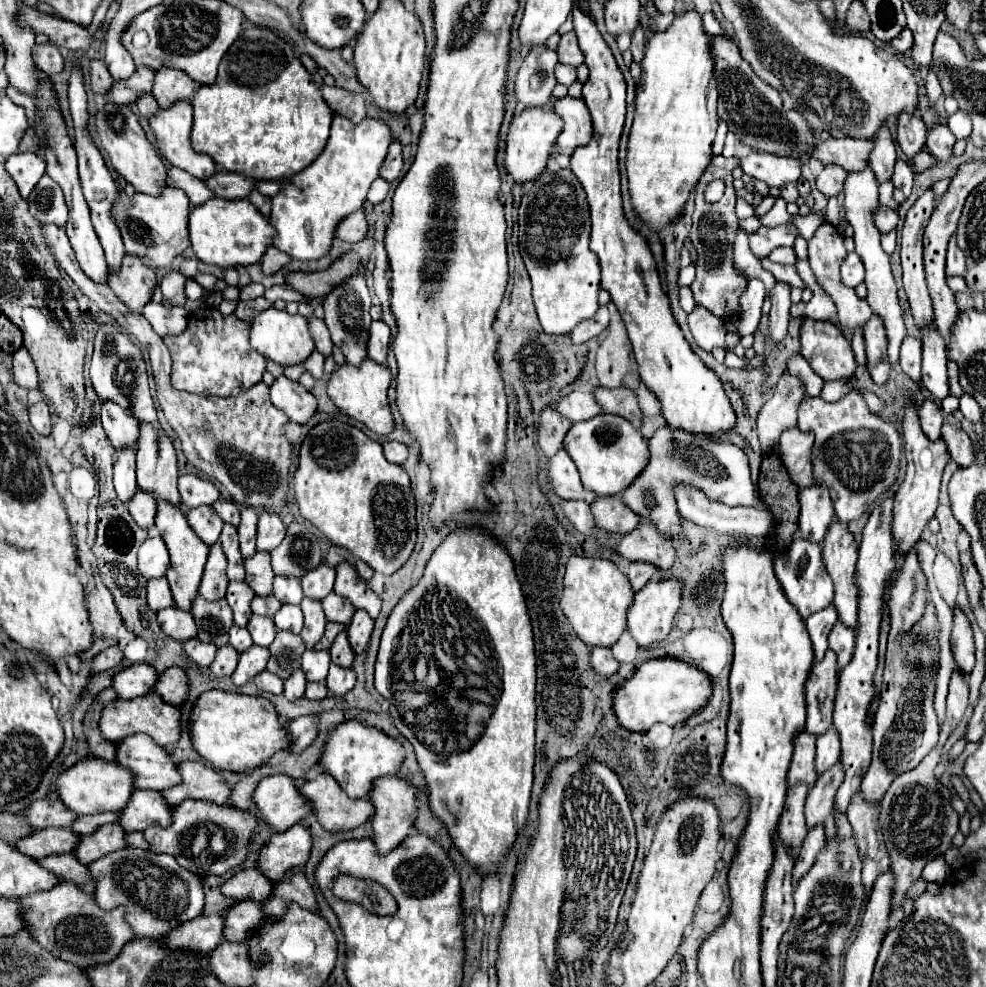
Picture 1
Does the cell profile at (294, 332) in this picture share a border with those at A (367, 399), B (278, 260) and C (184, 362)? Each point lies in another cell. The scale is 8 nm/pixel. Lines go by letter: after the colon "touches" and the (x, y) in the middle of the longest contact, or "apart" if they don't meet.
A: apart
B: apart
C: touches (252, 345)

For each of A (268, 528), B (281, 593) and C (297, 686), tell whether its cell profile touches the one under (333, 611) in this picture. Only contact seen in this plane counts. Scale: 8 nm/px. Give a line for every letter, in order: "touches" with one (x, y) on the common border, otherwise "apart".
A: apart
B: apart
C: apart

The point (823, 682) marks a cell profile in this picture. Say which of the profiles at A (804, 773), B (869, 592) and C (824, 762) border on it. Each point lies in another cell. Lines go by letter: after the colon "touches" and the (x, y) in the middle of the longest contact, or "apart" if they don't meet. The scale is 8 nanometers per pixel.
A: touches (809, 732)
B: touches (834, 695)
C: touches (824, 730)

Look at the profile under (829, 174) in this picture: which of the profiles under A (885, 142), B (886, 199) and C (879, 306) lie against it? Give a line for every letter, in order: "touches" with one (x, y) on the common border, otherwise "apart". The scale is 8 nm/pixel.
A: apart
B: apart
C: touches (844, 182)

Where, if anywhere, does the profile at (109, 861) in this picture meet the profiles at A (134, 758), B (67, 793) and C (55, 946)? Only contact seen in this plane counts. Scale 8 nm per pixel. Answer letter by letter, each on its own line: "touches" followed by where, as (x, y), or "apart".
A: apart
B: apart
C: touches (114, 909)

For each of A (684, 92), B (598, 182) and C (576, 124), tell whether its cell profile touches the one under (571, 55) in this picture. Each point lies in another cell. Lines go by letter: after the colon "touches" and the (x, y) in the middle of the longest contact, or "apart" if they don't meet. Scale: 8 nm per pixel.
A: apart
B: touches (579, 46)
C: apart

